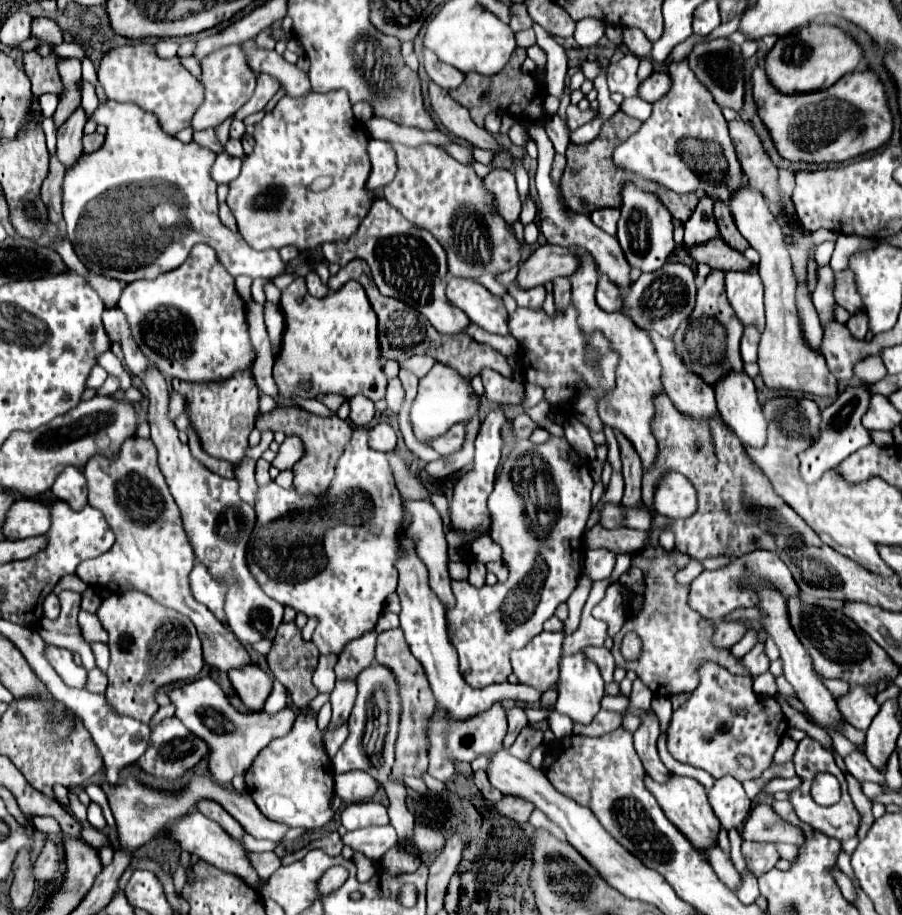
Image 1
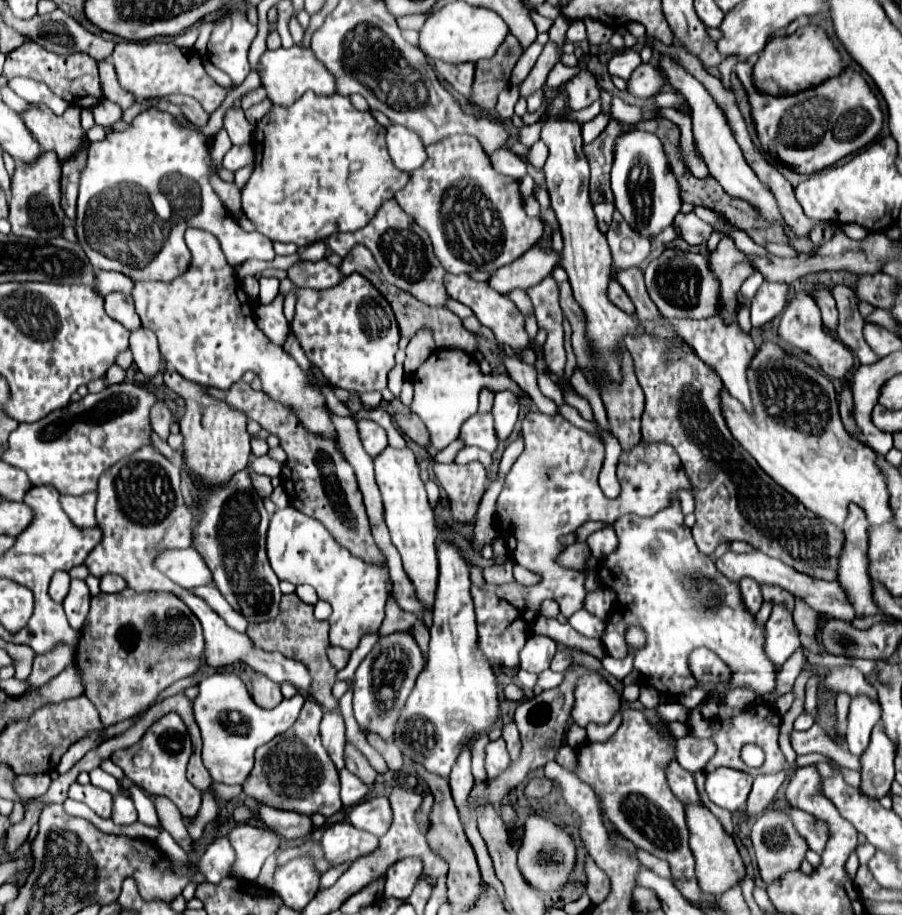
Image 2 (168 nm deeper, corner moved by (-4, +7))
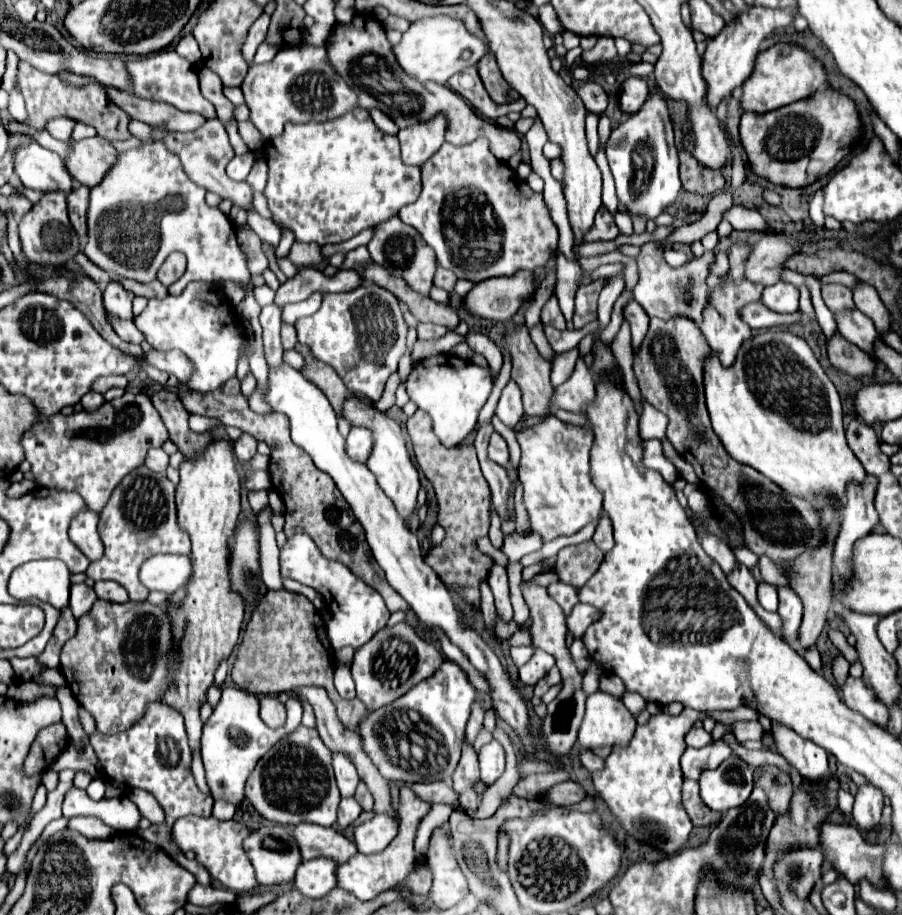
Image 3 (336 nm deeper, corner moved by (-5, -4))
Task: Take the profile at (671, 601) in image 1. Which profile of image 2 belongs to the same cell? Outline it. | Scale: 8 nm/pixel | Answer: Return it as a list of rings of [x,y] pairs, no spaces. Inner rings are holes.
[[[671,499],[671,505],[667,509],[661,509],[653,517],[637,517],[633,513],[623,515],[612,526],[617,533],[619,545],[615,553],[599,561],[597,571],[601,585],[605,585],[617,595],[617,603],[613,607],[613,613],[605,621],[605,631],[601,637],[607,653],[611,657],[627,657],[625,631],[627,627],[637,625],[645,631],[647,641],[641,649],[633,653],[633,663],[635,669],[643,675],[645,683],[655,687],[659,693],[685,695],[695,687],[707,691],[707,687],[693,677],[687,663],[691,651],[697,647],[711,649],[729,667],[731,679],[725,689],[747,687],[759,697],[775,693],[779,665],[769,661],[765,653],[765,627],[759,625],[755,621],[755,615],[747,611],[739,593],[739,585],[733,585],[735,591],[731,591],[731,581],[717,571],[715,561],[711,561],[709,555],[699,553],[699,549],[695,549],[695,541],[691,537],[691,529],[685,525],[685,515],[681,511],[679,501]]]

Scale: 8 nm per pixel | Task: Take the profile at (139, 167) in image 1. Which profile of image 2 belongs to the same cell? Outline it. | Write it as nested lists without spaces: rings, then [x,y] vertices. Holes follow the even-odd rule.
[[[157,109],[135,117],[131,129],[109,133],[103,141],[91,143],[77,201],[77,239],[91,265],[95,269],[119,271],[133,281],[173,281],[183,275],[191,263],[191,253],[183,239],[185,227],[189,225],[213,233],[229,265],[239,265],[247,259],[273,259],[275,251],[271,239],[257,231],[243,231],[223,207],[209,183],[211,167],[207,139],[197,131],[179,127],[167,111]]]

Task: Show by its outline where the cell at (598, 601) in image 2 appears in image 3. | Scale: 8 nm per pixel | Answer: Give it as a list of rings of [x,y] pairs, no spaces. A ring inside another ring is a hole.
[[[576,604],[576,608],[572,610],[572,614],[568,616],[566,624],[568,624],[568,630],[576,638],[580,638],[586,632],[586,628],[590,624],[594,624],[596,620],[600,620],[600,610],[598,608],[592,608],[590,604]]]

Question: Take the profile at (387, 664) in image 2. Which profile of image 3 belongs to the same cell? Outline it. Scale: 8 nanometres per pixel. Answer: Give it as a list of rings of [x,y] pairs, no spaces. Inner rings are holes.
[[[400,622],[394,628],[382,628],[354,654],[350,670],[356,682],[356,696],[362,700],[368,712],[374,712],[386,704],[392,704],[394,700],[410,692],[418,682],[432,676],[442,660],[444,658],[440,650],[418,638],[408,622]]]

